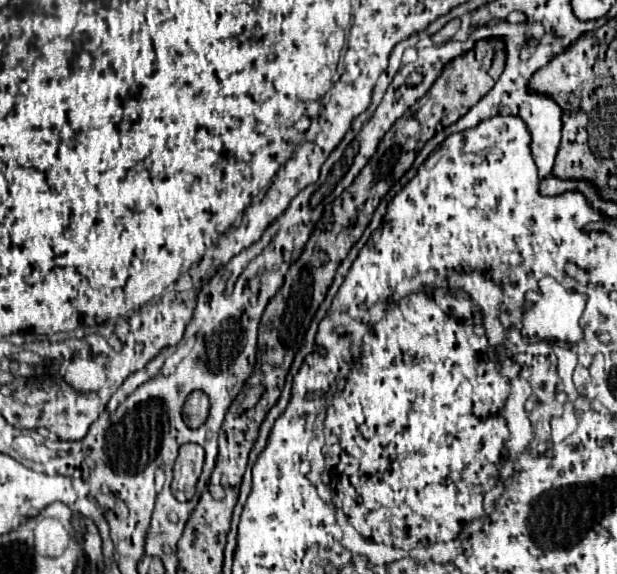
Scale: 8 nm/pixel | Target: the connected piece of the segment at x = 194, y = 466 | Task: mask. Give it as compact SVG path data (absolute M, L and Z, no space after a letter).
M182 444L176 464L174 464L174 480L172 480L172 494L176 500L186 502L194 496L198 476L204 464L204 448L198 444Z

